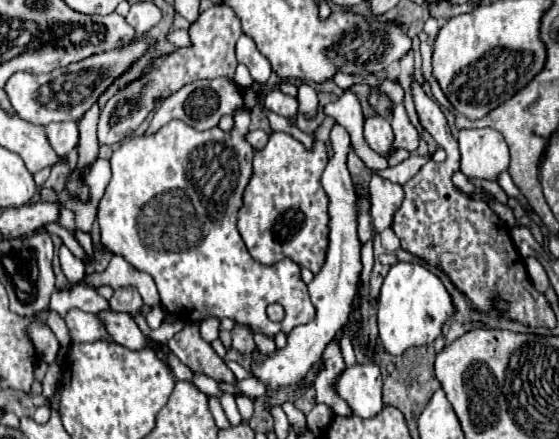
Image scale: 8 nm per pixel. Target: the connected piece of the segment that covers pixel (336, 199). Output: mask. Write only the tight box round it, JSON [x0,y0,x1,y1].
[250,126,362,396]

